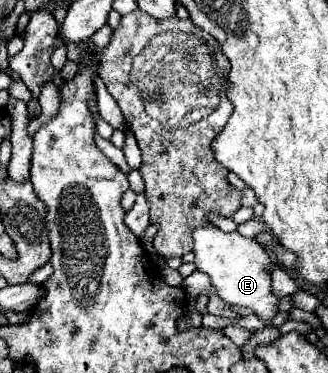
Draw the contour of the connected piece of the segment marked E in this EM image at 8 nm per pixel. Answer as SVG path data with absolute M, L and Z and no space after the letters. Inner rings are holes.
M213 224L201 226L193 230L193 252L195 252L195 268L205 272L219 296L235 306L247 306L255 310L261 320L273 318L277 314L277 298L271 294L271 274L267 266L271 264L267 252L255 240L249 240L237 232L223 232Z

